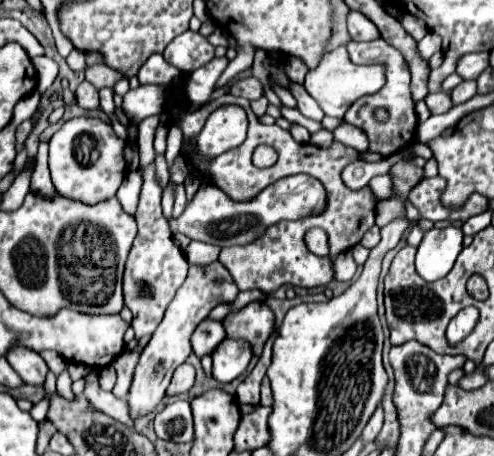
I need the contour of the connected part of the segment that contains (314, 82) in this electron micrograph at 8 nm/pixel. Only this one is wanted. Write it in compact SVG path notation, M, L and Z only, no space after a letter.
M339 46L331 52L325 52L319 66L309 70L305 76L305 88L307 92L317 100L317 104L321 106L321 110L327 116L335 116L335 118L343 118L347 108L365 94L373 94L377 92L381 86L385 84L385 76L383 76L383 66L357 66L349 60L347 48Z

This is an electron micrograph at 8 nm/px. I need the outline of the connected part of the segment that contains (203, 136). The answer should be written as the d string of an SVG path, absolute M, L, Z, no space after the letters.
M223 105L210 114L191 148L197 148L205 156L215 156L244 142L247 130L245 110L238 105Z

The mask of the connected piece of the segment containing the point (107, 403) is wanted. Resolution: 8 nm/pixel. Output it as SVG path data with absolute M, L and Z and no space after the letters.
M91 370L91 372L85 376L83 396L85 396L95 408L99 408L101 412L105 412L105 414L109 414L111 418L115 418L115 420L119 420L119 422L123 422L123 424L129 424L129 428L133 428L133 420L127 416L127 402L115 398L111 392L105 392L105 390L99 386L99 370Z

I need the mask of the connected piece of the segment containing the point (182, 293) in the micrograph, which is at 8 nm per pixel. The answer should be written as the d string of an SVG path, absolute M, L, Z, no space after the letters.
M215 260L207 266L197 266L197 264L189 266L187 280L183 282L183 286L177 290L175 298L167 306L163 322L157 326L155 334L151 336L149 344L143 348L139 362L135 366L133 382L131 382L129 396L127 396L129 414L133 420L151 414L163 400L175 368L179 364L183 364L187 360L187 356L191 354L191 334L195 332L195 326L199 324L199 320L205 320L213 306L223 304L223 302L233 302L237 292L239 292L237 284L233 282L229 270L223 268L223 264L219 260Z

